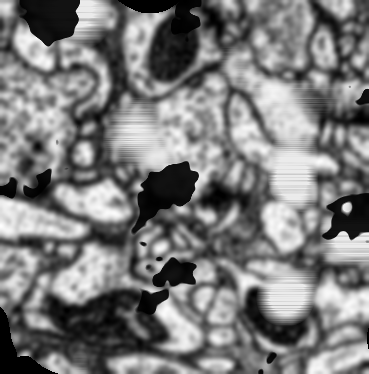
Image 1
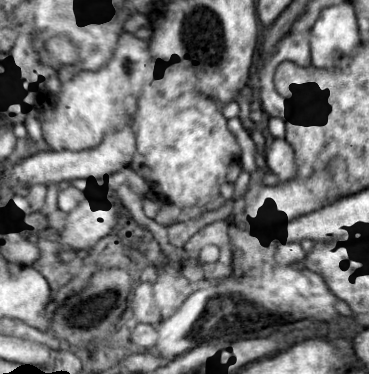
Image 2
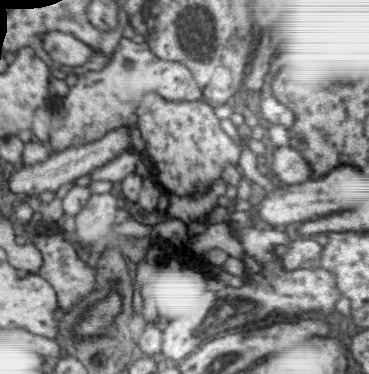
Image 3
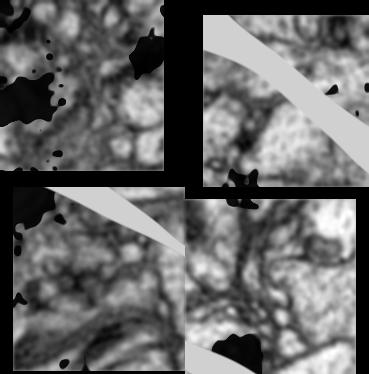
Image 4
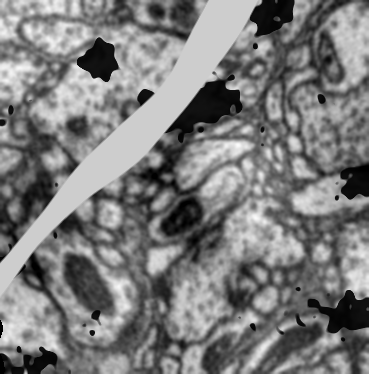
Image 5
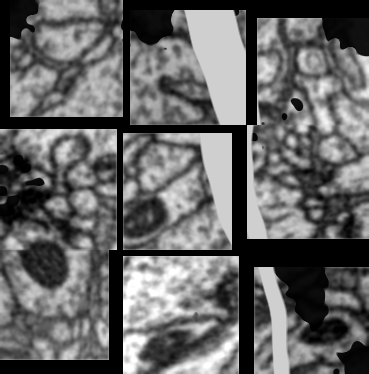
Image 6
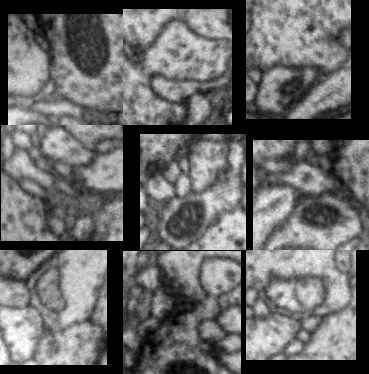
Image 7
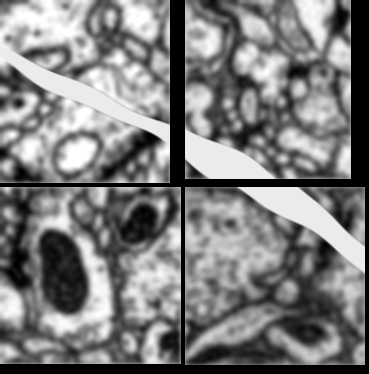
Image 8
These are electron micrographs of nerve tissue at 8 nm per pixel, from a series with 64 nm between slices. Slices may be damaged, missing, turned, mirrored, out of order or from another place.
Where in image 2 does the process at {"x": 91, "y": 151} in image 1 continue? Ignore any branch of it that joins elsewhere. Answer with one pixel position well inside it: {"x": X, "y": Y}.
{"x": 280, "y": 158}

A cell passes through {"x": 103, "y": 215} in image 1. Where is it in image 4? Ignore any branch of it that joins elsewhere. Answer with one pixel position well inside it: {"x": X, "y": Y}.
{"x": 340, "y": 365}

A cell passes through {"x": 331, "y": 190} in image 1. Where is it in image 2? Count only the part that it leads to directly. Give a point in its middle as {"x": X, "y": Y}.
{"x": 37, "y": 194}

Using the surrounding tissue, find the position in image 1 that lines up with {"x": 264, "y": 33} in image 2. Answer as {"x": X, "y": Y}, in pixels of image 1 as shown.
{"x": 112, "y": 42}

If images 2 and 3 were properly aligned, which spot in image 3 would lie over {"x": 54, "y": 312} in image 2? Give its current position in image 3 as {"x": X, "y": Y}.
{"x": 61, "y": 320}

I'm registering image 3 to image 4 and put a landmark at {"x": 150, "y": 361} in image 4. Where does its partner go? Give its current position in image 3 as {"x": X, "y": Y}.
{"x": 326, "y": 352}

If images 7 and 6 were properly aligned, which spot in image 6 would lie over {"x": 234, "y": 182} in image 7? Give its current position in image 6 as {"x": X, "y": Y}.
{"x": 193, "y": 184}

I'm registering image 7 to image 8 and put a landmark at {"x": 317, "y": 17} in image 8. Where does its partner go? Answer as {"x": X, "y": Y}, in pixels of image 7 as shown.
{"x": 88, "y": 278}

